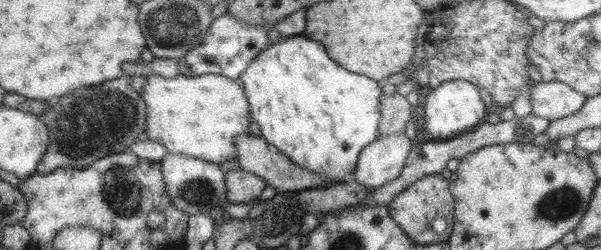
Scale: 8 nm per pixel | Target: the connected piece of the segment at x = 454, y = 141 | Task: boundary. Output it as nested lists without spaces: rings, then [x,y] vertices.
[[[530,114],[524,118],[514,117],[511,121],[500,121],[496,125],[492,125],[484,121],[482,125],[473,128],[472,130],[456,135],[454,138],[446,140],[429,140],[428,142],[416,142],[409,151],[408,157],[404,162],[400,175],[392,181],[387,181],[380,187],[373,188],[373,190],[359,203],[359,205],[388,205],[395,195],[402,193],[409,185],[418,181],[421,177],[441,174],[442,169],[446,169],[446,163],[450,159],[461,159],[468,153],[472,153],[477,149],[489,145],[498,144],[526,144],[533,141],[533,139],[545,133],[550,122],[542,117]]]

